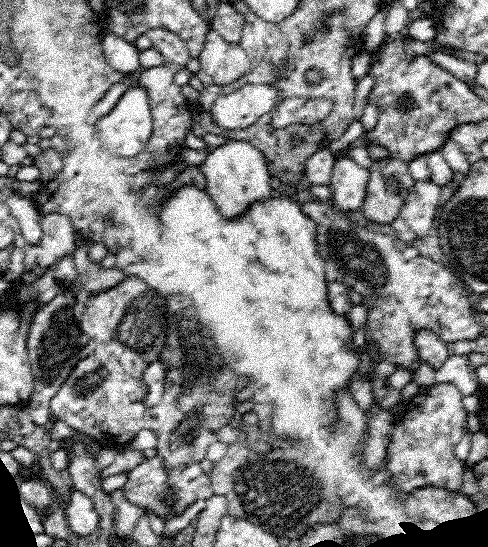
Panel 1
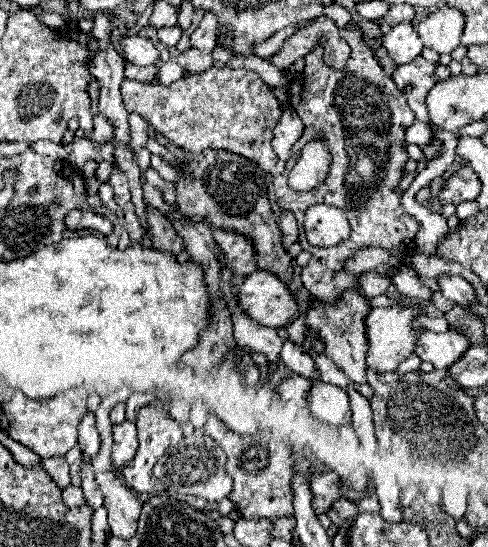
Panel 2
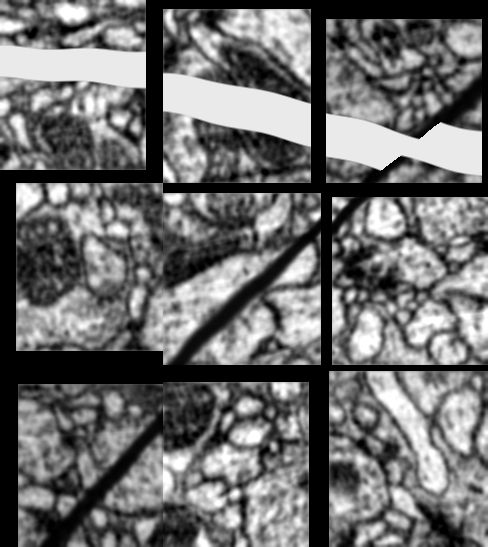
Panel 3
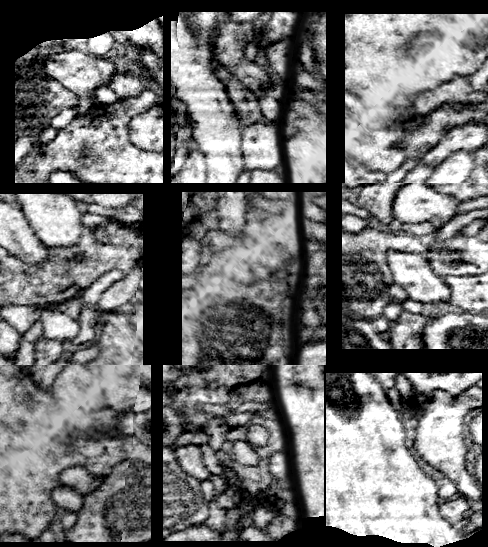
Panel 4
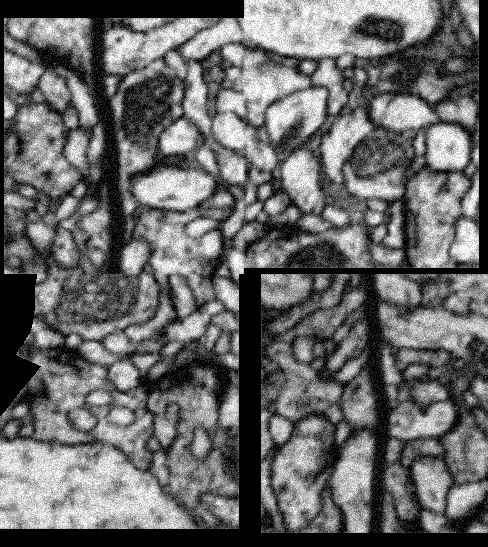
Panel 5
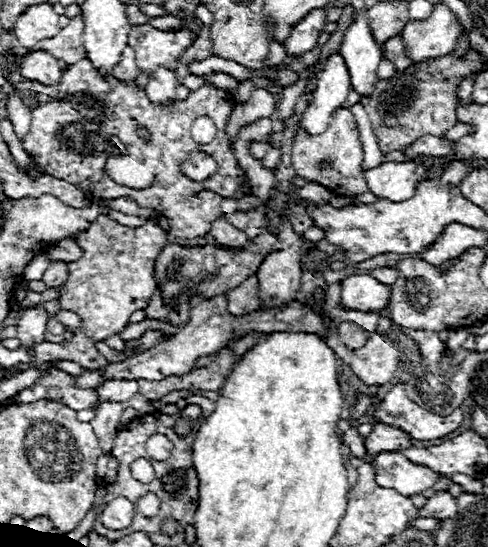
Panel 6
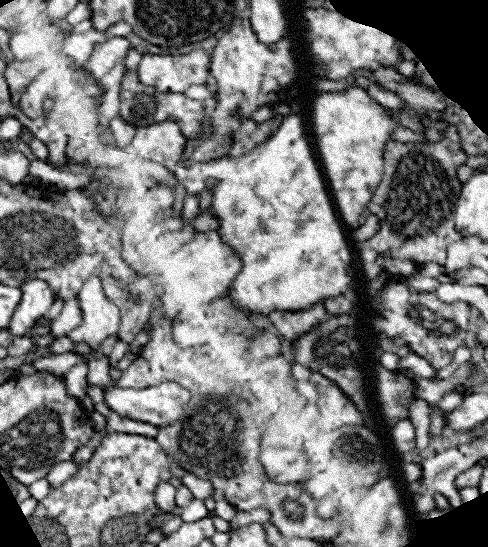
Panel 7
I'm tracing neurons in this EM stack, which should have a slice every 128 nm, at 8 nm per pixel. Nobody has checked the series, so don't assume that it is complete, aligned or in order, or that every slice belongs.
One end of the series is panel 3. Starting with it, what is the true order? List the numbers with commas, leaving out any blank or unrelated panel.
3, 1, 7, 2, 6, 5, 4

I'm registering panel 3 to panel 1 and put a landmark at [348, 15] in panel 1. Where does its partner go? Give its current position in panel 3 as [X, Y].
[424, 479]

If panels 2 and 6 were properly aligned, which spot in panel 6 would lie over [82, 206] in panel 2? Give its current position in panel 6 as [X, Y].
[166, 424]

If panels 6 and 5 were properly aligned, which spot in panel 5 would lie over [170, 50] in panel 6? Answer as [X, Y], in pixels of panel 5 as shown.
[190, 254]

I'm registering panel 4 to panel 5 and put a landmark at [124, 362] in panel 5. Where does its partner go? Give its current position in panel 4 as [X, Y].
[200, 433]

